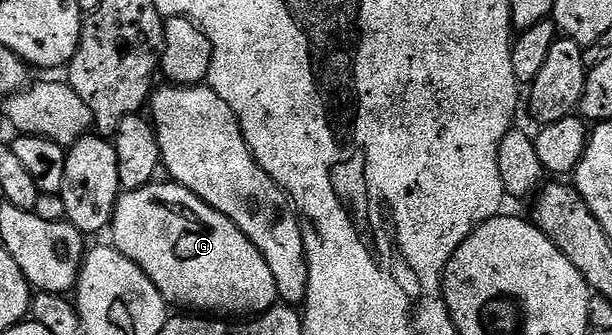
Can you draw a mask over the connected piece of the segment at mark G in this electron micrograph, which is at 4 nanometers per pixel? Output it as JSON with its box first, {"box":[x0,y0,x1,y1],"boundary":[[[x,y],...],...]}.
{"box":[113,181,279,317],"boundary":[[[155,181],[135,191],[123,191],[114,210],[113,246],[144,269],[166,299],[186,313],[201,313],[206,317],[257,317],[266,314],[279,302],[276,281],[268,261],[224,213],[208,206],[181,184],[173,181]]]}

